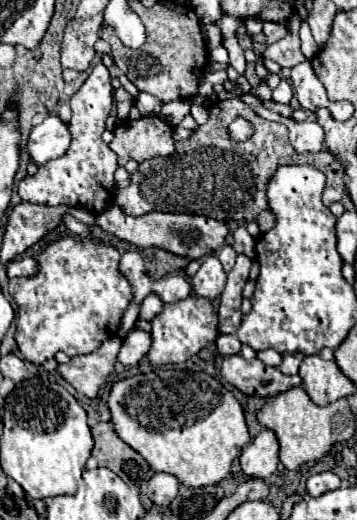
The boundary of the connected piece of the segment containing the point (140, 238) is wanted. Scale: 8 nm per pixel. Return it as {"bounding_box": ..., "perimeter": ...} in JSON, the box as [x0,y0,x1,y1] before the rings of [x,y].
{"bounding_box":[95,205,229,259],"perimeter":[[[109,205],[109,209],[103,209],[101,213],[97,213],[95,223],[103,231],[115,235],[117,239],[133,243],[141,249],[159,247],[159,249],[165,249],[173,255],[187,257],[187,259],[199,259],[209,253],[215,253],[219,247],[223,247],[225,237],[229,233],[223,221],[217,221],[211,217],[201,217],[201,215],[191,215],[191,213],[159,213],[159,211],[151,211],[141,217],[129,217],[117,205]]]}

